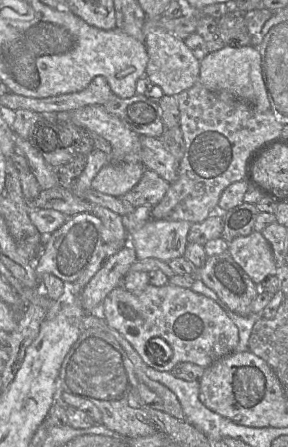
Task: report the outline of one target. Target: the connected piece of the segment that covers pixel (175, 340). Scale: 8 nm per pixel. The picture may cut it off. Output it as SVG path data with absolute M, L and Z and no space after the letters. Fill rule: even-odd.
M169 283L161 287L149 284L140 294L133 294L119 285L102 302L101 314L111 328L127 339L147 365L159 371L171 372L181 362L207 368L235 352L239 343L238 328L217 302L190 288ZM153 338L162 338L171 347L169 360L154 357L155 343L149 345Z

